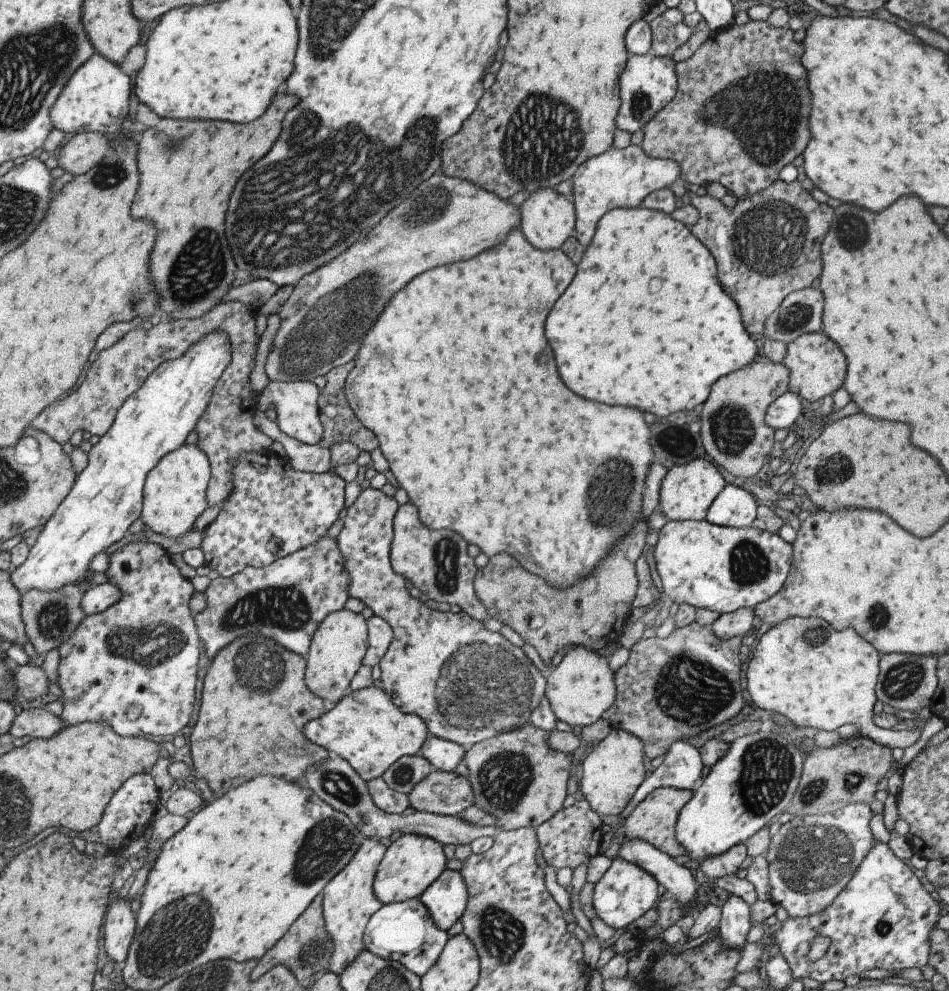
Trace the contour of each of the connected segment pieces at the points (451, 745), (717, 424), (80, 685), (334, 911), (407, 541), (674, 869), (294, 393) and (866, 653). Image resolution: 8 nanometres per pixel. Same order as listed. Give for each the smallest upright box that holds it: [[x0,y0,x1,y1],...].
[[417,735,465,772],[700,362,789,478],[57,540,199,739],[322,837,385,974],[390,504,489,621],[616,834,699,916],[263,381,322,445],[745,616,926,751]]

